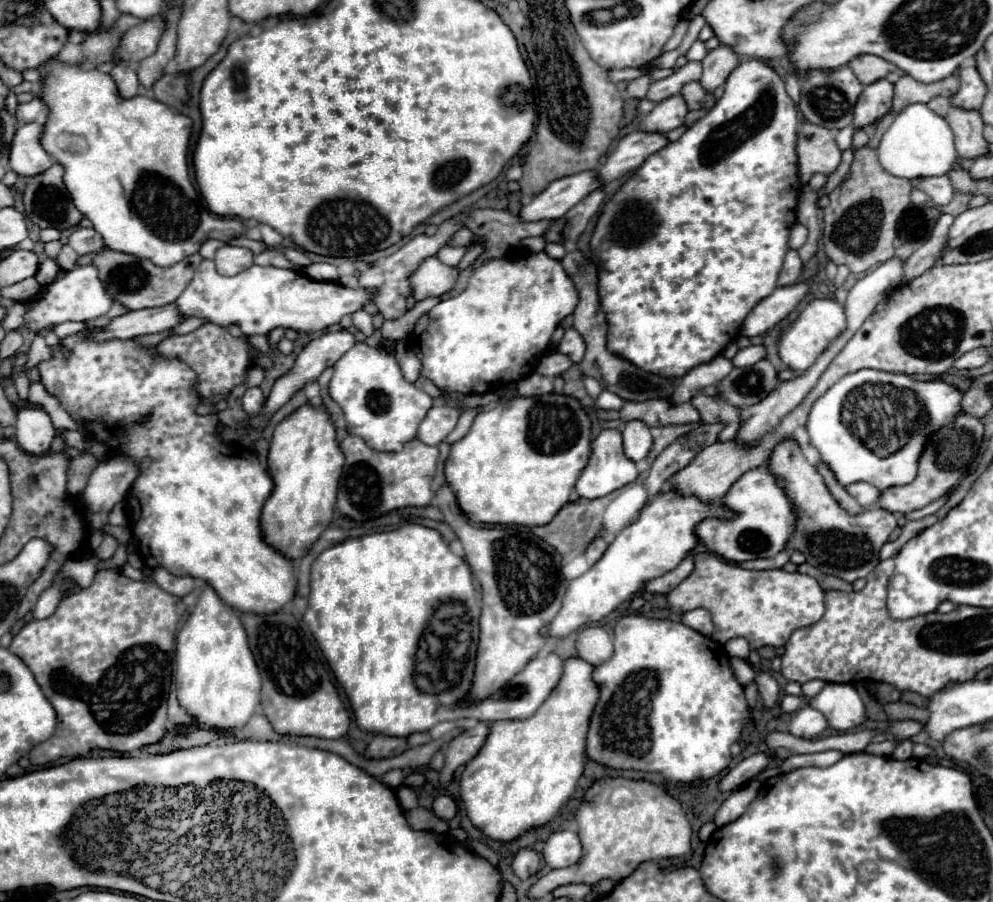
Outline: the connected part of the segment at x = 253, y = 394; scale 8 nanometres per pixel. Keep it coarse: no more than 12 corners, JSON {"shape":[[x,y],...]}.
{"shape":[[248,388],[242,408],[248,416],[258,416],[264,406],[260,388]]}

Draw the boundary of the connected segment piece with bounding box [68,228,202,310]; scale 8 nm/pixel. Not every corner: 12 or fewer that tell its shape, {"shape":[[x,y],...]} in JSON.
{"shape":[[76,228],[74,252],[92,264],[108,296],[128,310],[176,302],[200,254],[160,268],[108,250],[92,228]]}

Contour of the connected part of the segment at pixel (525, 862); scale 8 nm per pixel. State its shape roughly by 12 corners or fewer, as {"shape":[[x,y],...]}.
{"shape":[[524,848],[514,856],[512,870],[528,880],[540,870],[540,856]]}

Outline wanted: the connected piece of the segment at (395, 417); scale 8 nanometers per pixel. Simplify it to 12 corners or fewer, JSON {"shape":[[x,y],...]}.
{"shape":[[356,342],[328,394],[374,450],[414,440],[432,406],[392,352]]}

